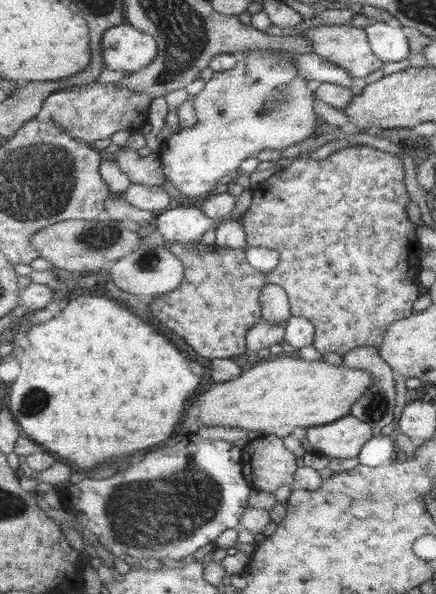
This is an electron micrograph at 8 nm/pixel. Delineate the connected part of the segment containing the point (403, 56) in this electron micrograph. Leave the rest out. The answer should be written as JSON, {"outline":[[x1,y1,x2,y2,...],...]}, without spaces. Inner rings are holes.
{"outline":[[371,21,364,28,374,54,382,62,402,62,411,56,410,38,404,27]]}

